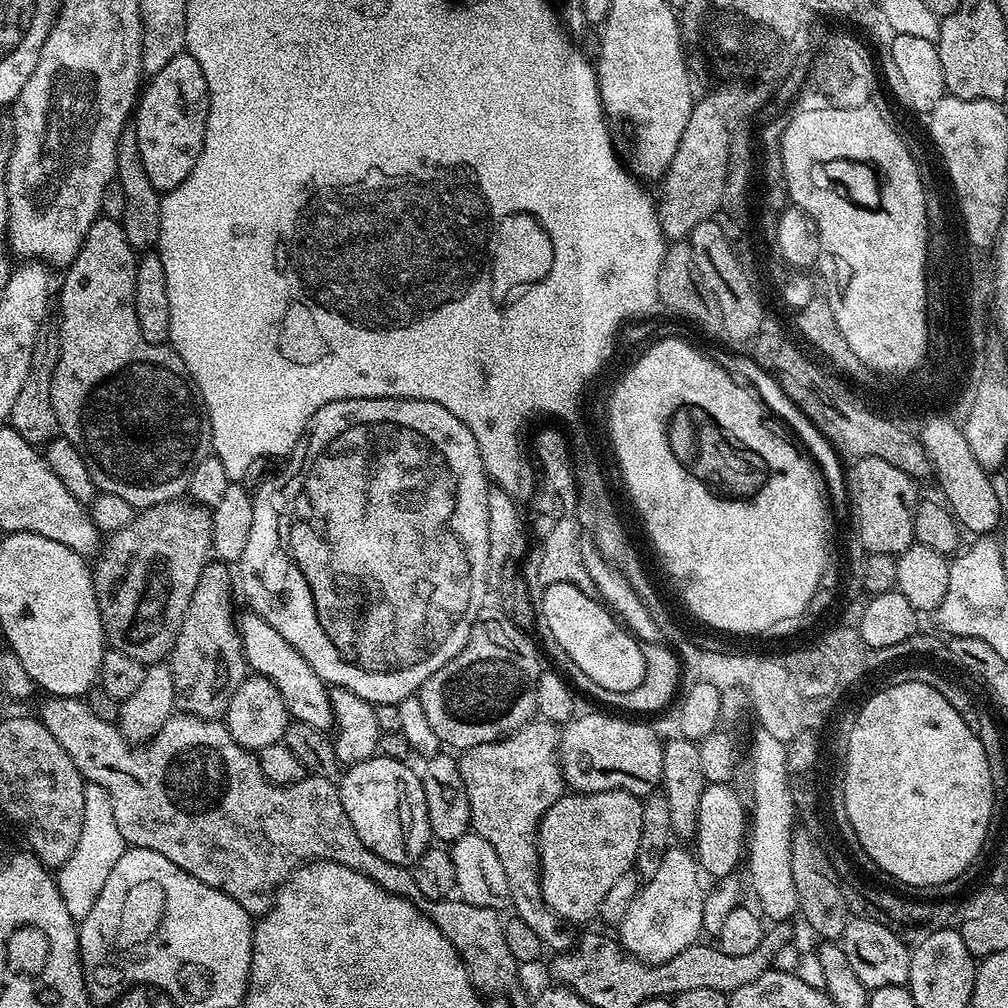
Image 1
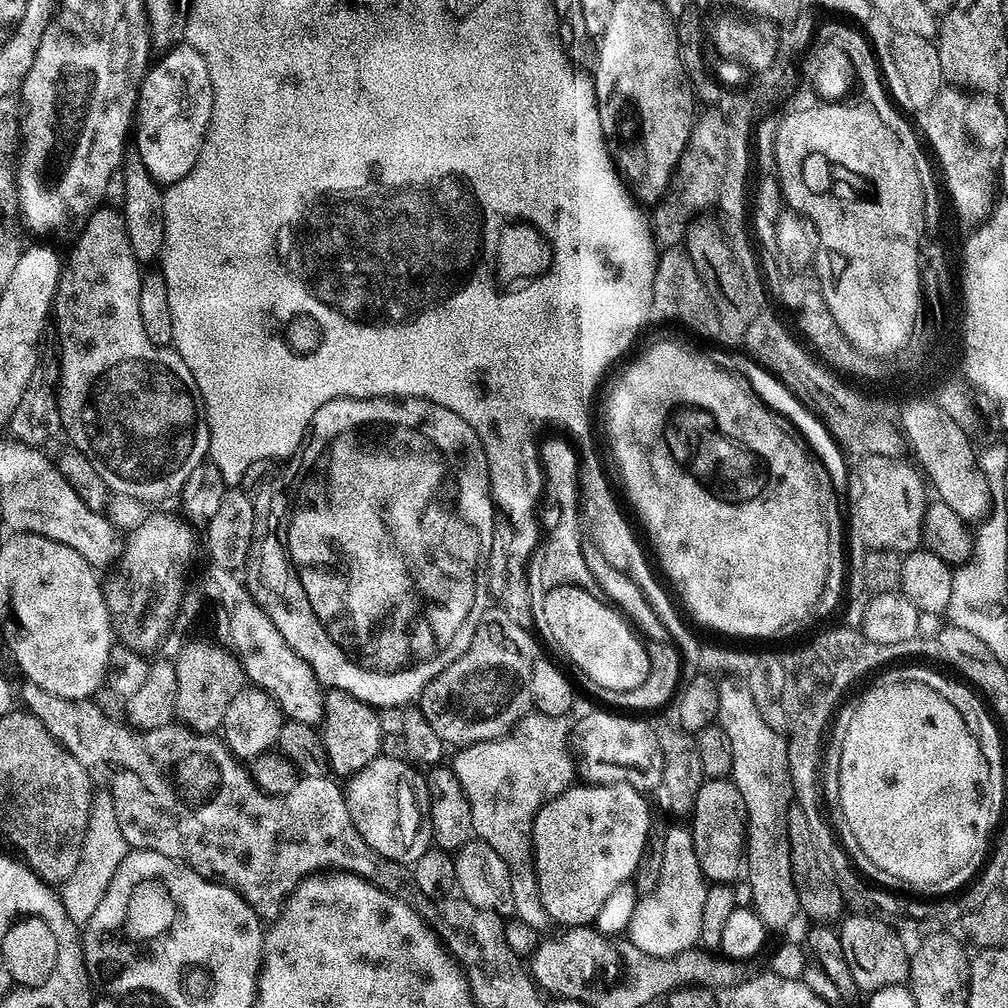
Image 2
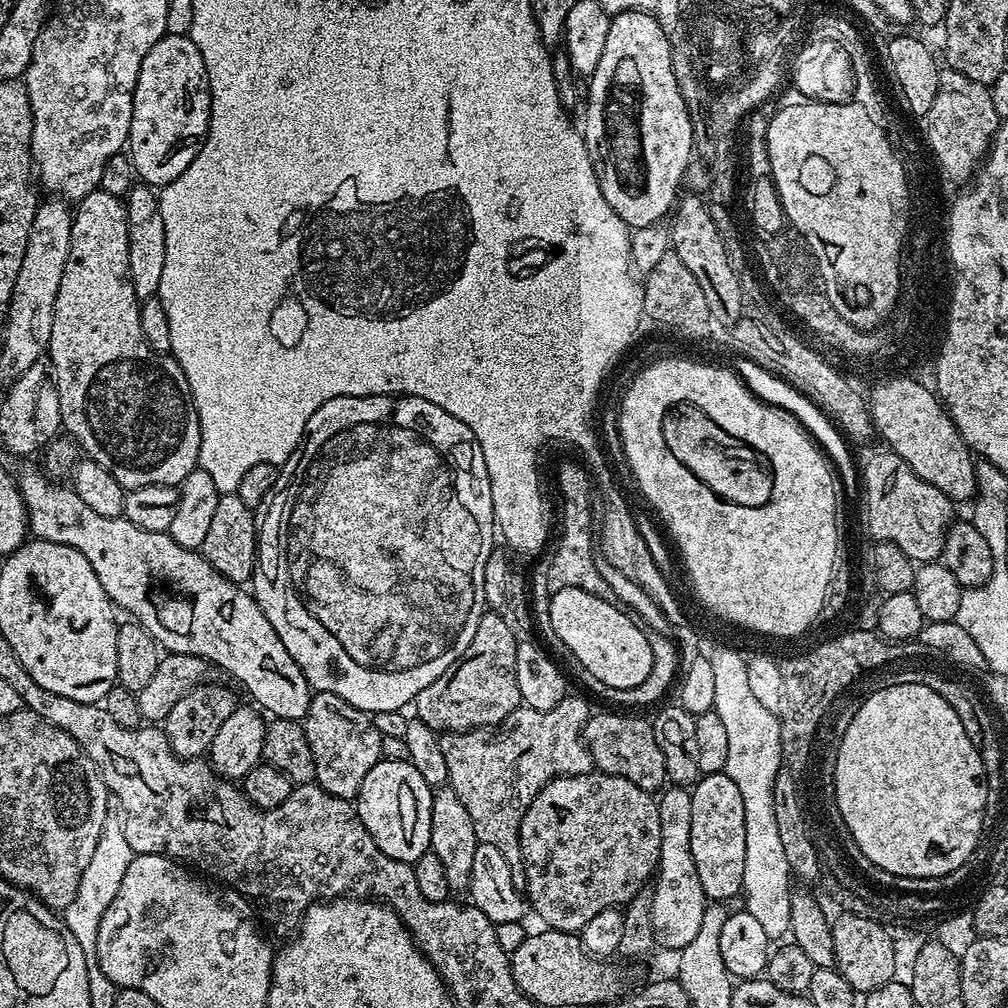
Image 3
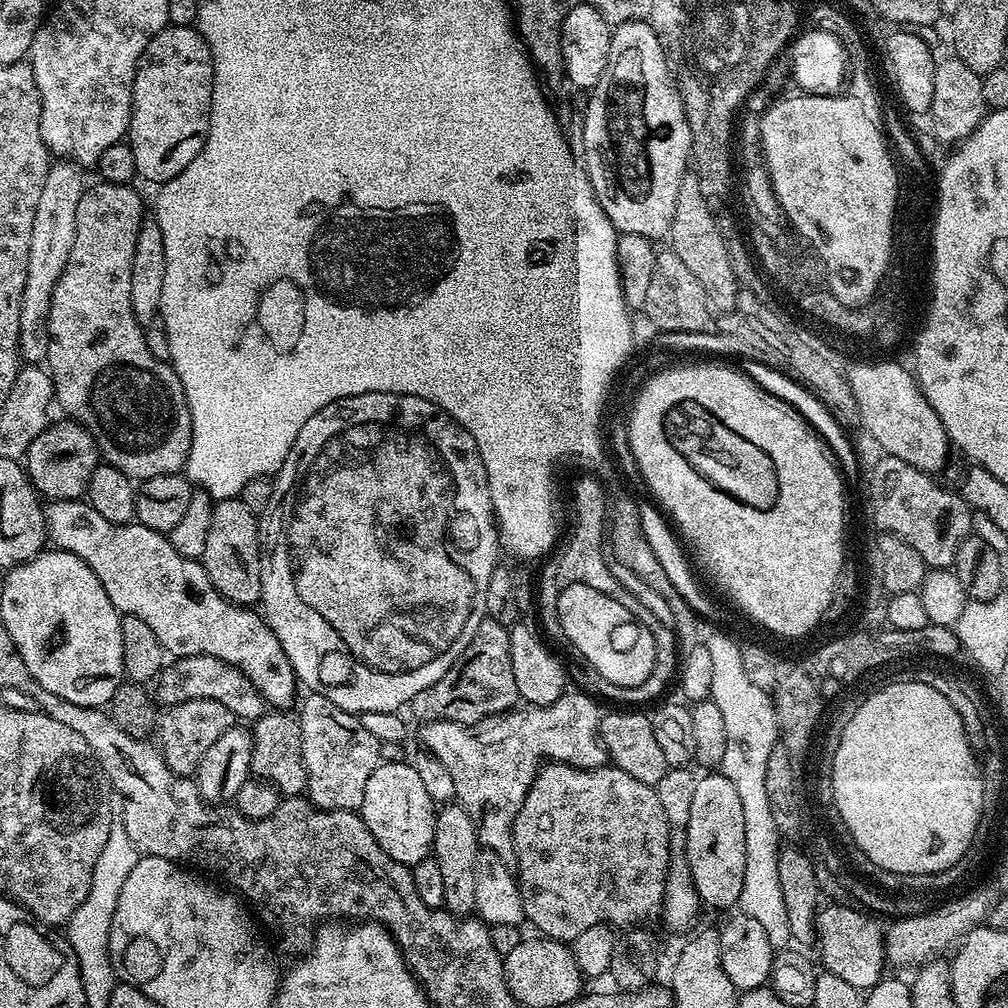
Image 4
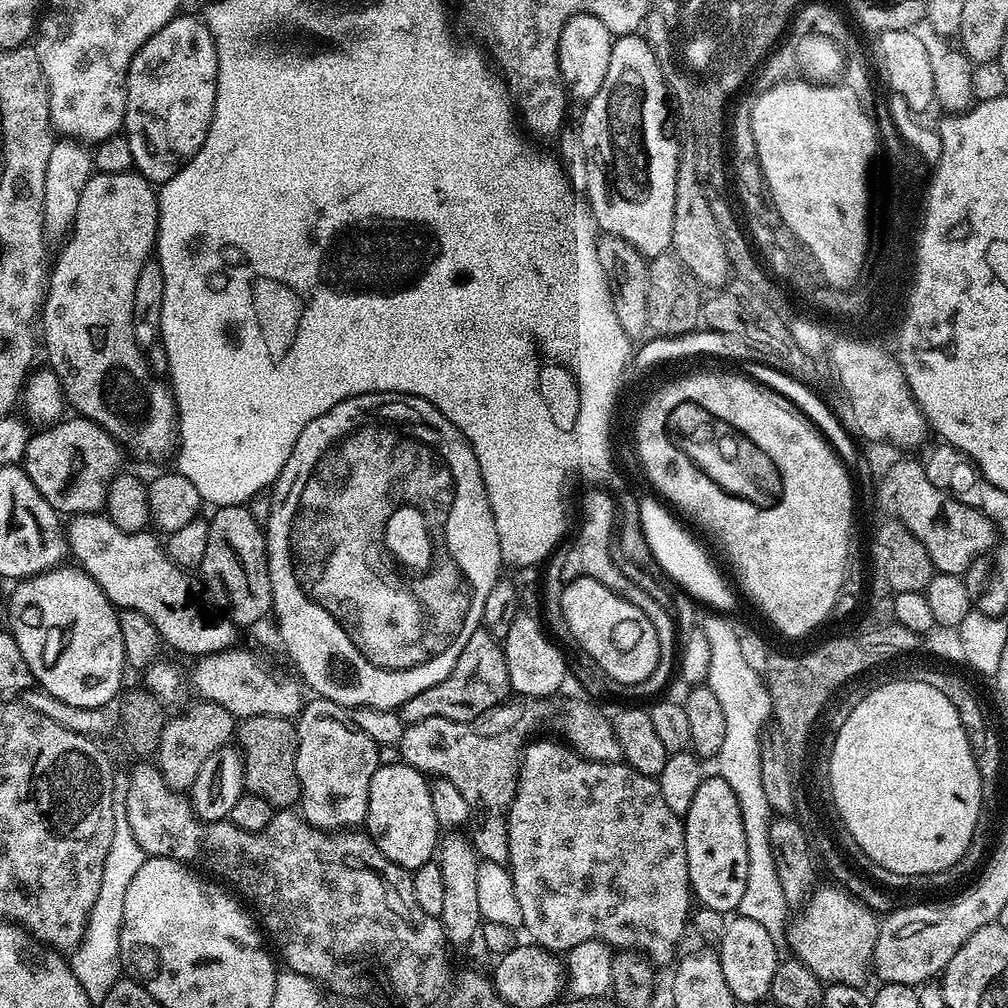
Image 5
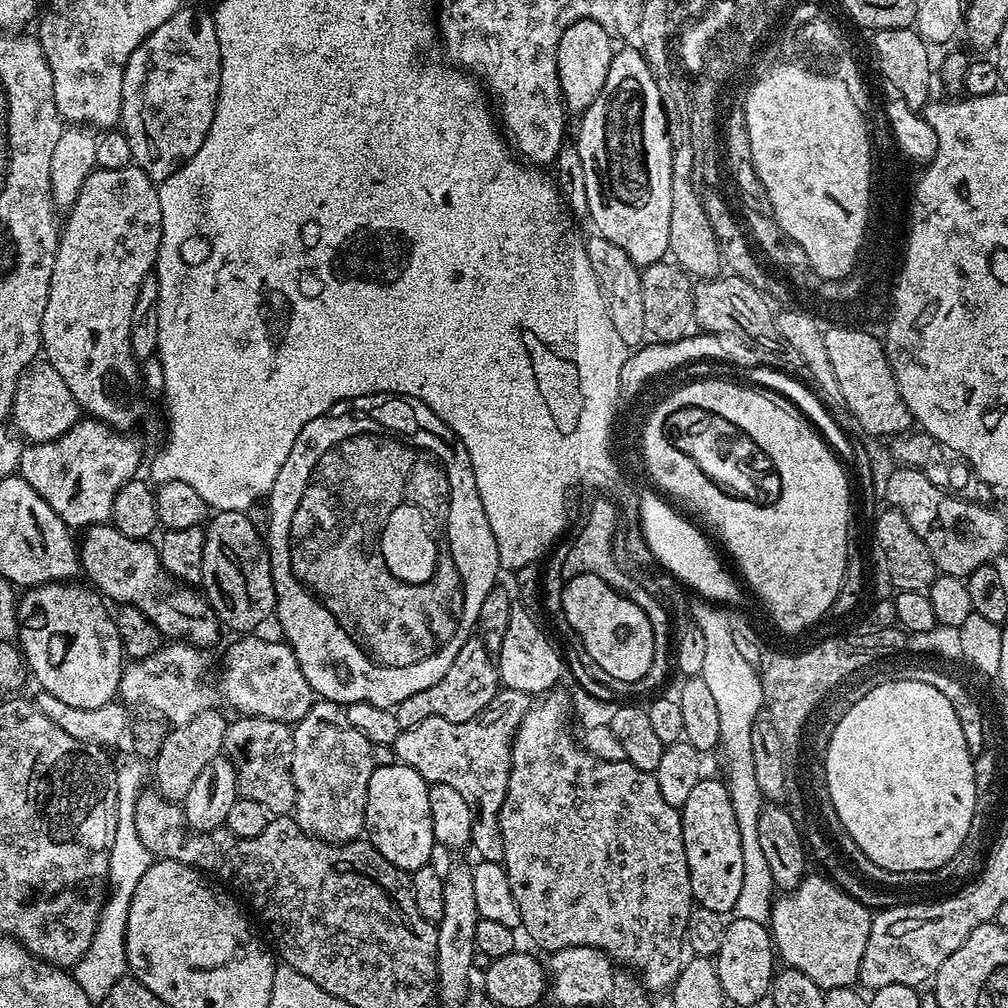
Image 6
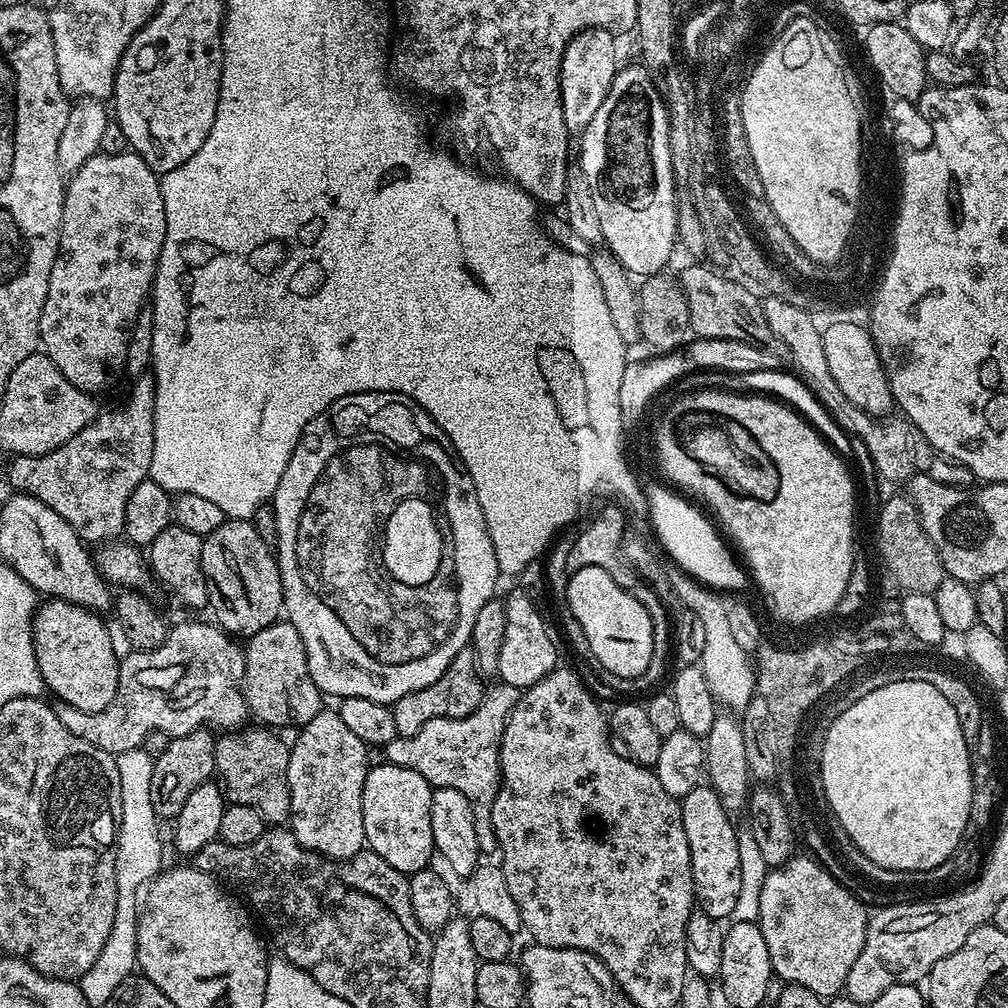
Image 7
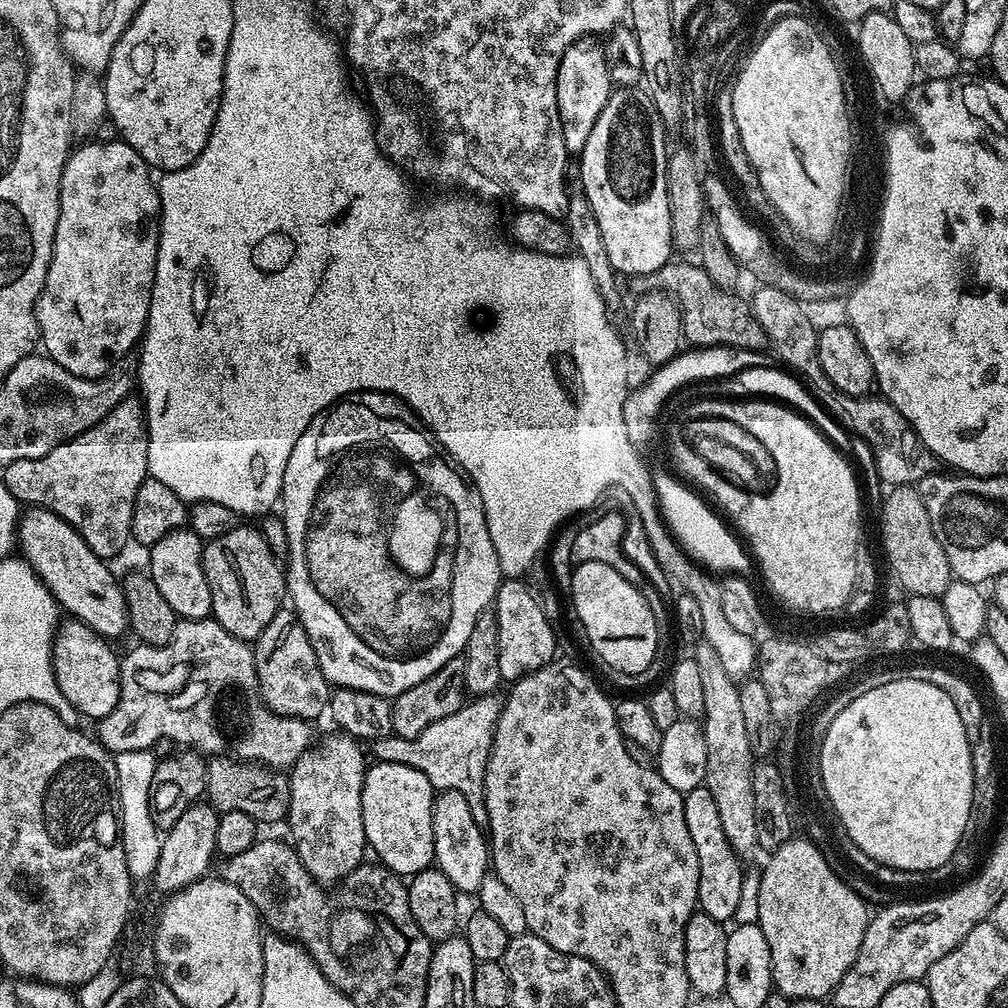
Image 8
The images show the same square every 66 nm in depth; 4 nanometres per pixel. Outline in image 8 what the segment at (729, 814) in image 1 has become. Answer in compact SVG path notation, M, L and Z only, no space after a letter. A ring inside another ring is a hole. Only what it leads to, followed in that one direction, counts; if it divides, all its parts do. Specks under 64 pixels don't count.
M701 786L684 793L684 809L686 830L690 830L694 851L698 853L699 911L721 922L731 921L738 910L738 897L742 895L745 869L740 868L741 857L732 848L725 831L722 830L721 815L718 814L717 803L714 802L714 797L708 788Z

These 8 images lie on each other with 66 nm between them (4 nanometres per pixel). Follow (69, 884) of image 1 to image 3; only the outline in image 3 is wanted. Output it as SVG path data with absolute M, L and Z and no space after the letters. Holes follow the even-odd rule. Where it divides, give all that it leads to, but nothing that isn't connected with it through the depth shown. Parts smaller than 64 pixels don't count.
M109 810L104 819L102 834L98 838L98 846L94 846L94 855L90 857L90 863L86 870L82 870L82 882L78 882L78 890L70 902L62 910L64 924L78 938L82 950L86 954L96 951L98 942L98 926L102 922L102 914L114 902L114 894L118 894L118 886L122 886L122 878L126 875L126 869L130 867L133 852L130 850L130 842L126 842L126 830L121 813Z

